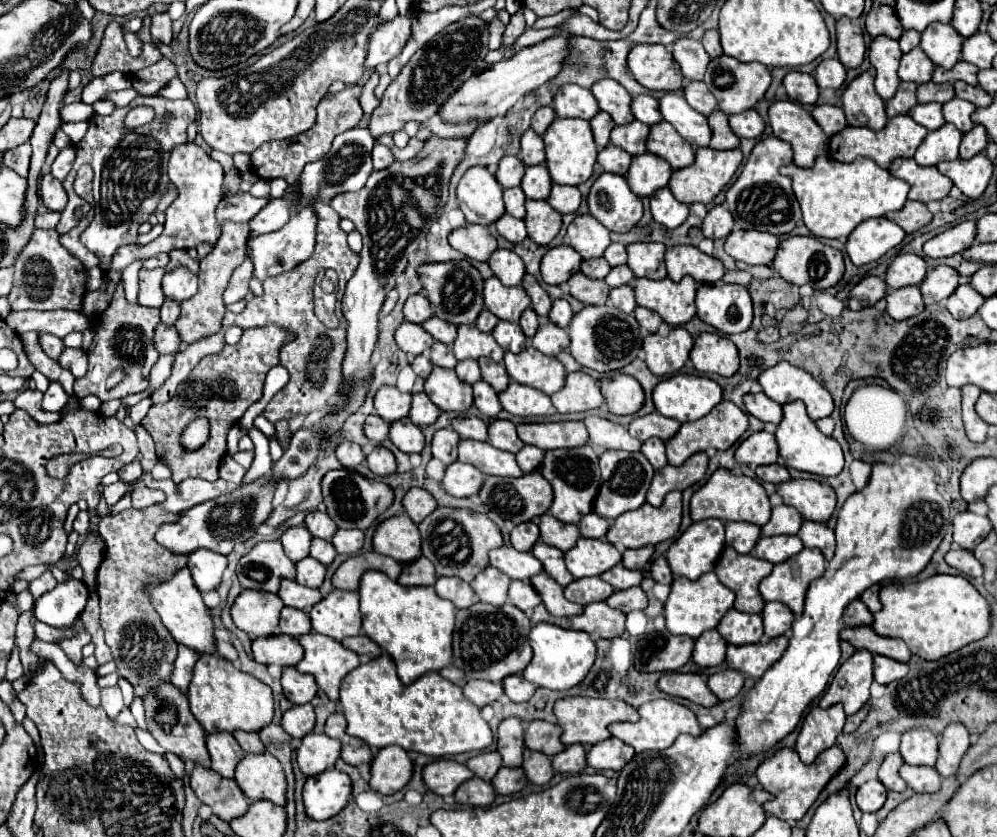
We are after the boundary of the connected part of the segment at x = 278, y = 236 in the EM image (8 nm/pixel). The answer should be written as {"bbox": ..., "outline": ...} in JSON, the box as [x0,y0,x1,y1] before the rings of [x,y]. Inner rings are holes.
{"bbox":[247,185,317,281],"outline":[[[297,185],[293,187],[293,207],[291,207],[291,217],[287,221],[285,227],[281,227],[275,233],[267,233],[267,235],[259,235],[253,241],[249,241],[247,245],[247,255],[249,259],[255,263],[255,277],[259,281],[263,281],[267,275],[279,275],[285,271],[295,269],[299,263],[303,263],[307,257],[313,255],[313,247],[315,247],[315,227],[317,227],[317,215],[313,209],[313,203],[309,205],[301,205],[299,203],[299,193],[297,193]]]}

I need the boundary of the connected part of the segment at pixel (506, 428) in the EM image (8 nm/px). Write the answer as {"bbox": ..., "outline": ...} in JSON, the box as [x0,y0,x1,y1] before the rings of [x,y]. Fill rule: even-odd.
{"bbox":[489,419,523,453],"outline":[[[501,419],[489,425],[489,443],[507,453],[517,453],[523,447],[523,441],[517,437],[515,425],[511,421],[501,421]]]}

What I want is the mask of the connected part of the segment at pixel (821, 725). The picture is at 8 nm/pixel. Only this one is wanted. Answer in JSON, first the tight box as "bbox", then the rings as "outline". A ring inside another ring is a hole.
{"bbox":[795,705,847,763],"outline":[[[833,705],[827,711],[813,707],[807,713],[795,747],[803,763],[813,763],[821,751],[829,749],[835,743],[837,735],[843,731],[845,717],[847,715],[843,711],[843,705]]]}

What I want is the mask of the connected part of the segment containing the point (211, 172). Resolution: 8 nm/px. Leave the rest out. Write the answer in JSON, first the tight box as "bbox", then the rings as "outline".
{"bbox":[111,143,223,271],"outline":[[[185,143],[185,145],[175,147],[175,151],[171,153],[169,179],[177,185],[179,197],[165,211],[167,221],[165,221],[163,233],[145,247],[137,247],[137,245],[121,247],[113,255],[111,269],[123,271],[135,259],[147,259],[151,255],[169,253],[173,249],[191,249],[191,247],[197,247],[201,243],[209,243],[213,247],[219,241],[221,229],[219,229],[219,223],[215,219],[215,209],[217,209],[217,205],[223,197],[223,191],[221,191],[221,187],[223,187],[223,167],[217,161],[213,161],[199,145]]]}

